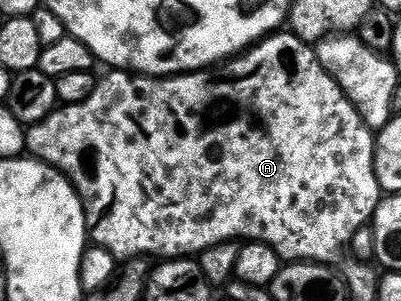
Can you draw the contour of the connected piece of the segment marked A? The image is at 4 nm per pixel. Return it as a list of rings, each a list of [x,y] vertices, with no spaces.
[[[292,33],[274,34],[272,37],[266,38],[264,41],[248,48],[244,53],[220,64],[212,69],[203,71],[190,71],[184,75],[175,75],[172,77],[146,77],[136,73],[127,71],[119,71],[116,69],[108,72],[106,79],[102,78],[98,82],[97,87],[91,93],[91,97],[87,97],[87,101],[82,103],[70,103],[68,105],[58,106],[49,114],[42,123],[32,124],[25,132],[25,145],[28,154],[34,159],[41,160],[48,167],[54,167],[56,171],[60,171],[62,175],[69,178],[73,188],[77,191],[77,195],[81,199],[81,204],[85,210],[85,229],[88,238],[94,244],[103,249],[107,249],[107,253],[111,253],[118,261],[128,261],[138,257],[150,257],[149,255],[161,255],[162,260],[180,259],[182,257],[197,257],[202,251],[211,249],[220,243],[231,243],[234,241],[252,241],[254,243],[266,243],[271,245],[271,249],[275,249],[275,253],[283,261],[304,261],[306,263],[324,263],[326,265],[337,265],[344,255],[350,250],[353,238],[358,229],[366,226],[372,220],[373,214],[383,202],[383,192],[377,174],[373,168],[373,152],[375,150],[375,135],[370,131],[367,124],[361,120],[359,113],[351,105],[351,101],[347,101],[347,97],[343,93],[343,89],[339,89],[339,85],[335,85],[335,81],[325,72],[323,65],[319,65],[317,60],[317,52],[308,43],[304,43],[298,35]]]

